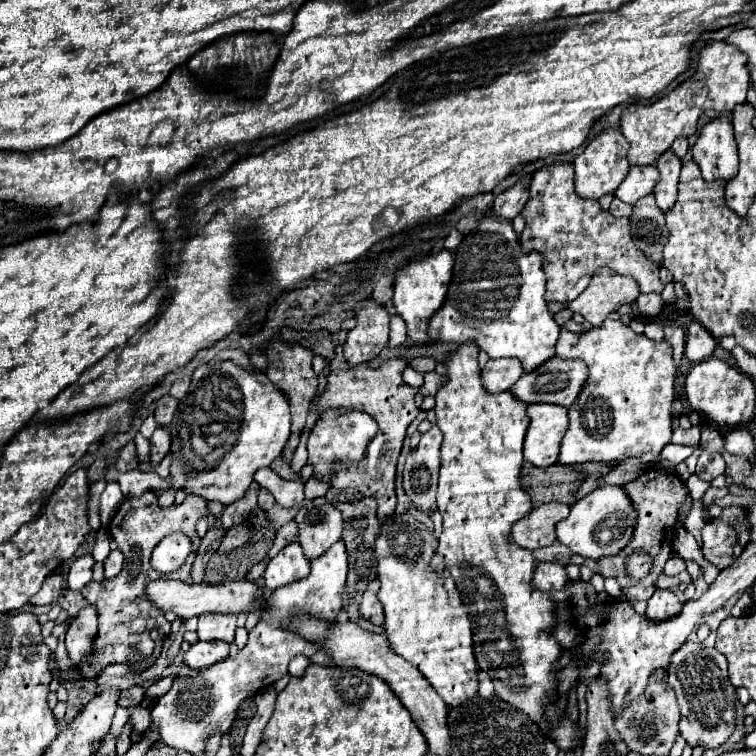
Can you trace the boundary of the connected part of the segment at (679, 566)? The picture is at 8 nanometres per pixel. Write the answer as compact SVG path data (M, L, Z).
M670 558L670 560L666 562L664 574L668 574L668 576L676 576L676 574L680 574L680 572L684 572L684 570L686 570L686 564L684 564L682 558Z

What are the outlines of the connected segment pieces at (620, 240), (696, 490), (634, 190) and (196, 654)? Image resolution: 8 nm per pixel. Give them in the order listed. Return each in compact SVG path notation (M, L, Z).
M552 164L548 168L538 170L530 180L530 198L524 206L522 218L526 220L526 228L520 234L520 246L524 252L538 252L542 256L542 266L546 274L546 300L554 300L560 304L572 302L578 294L586 290L590 278L604 266L614 270L616 274L632 276L640 284L640 292L662 292L664 284L658 276L660 264L648 260L642 252L636 250L632 234L630 234L630 220L628 218L614 218L610 212L604 212L598 202L584 200L574 192L574 168L572 164Z
M692 474L692 476L688 478L686 486L688 486L688 492L690 492L690 496L692 496L694 500L700 500L700 498L704 496L704 492L710 488L710 484L704 482L704 480L700 480L696 474Z
M632 166L628 176L616 190L616 198L628 204L636 204L640 198L654 192L658 180L660 180L660 172L656 166Z
M196 642L190 646L190 650L184 654L184 662L194 668L194 670L202 670L208 668L220 660L228 658L228 644L224 642Z

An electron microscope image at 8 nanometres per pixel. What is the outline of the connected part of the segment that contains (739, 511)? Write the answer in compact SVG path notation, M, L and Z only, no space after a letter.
M726 506L722 514L702 528L702 554L718 570L728 568L750 540L748 512L742 506Z

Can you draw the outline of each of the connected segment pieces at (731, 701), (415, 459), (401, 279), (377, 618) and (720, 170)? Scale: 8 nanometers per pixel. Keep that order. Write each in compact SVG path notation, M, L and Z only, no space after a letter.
M718 652L718 674L688 674L686 666L688 658L672 656L668 666L668 682L676 690L678 706L680 706L680 734L684 736L688 746L702 748L720 748L732 736L736 726L736 688L730 684L726 660Z
M432 426L426 434L422 434L418 448L408 454L404 464L404 492L424 514L432 514L436 510L440 446L442 432L438 426Z
M442 250L438 254L430 256L418 256L412 262L408 262L402 270L396 272L396 282L394 282L394 306L398 316L406 322L408 328L408 338L404 346L422 346L422 344L432 344L428 336L428 326L430 318L442 308L448 292L448 284L452 280L452 268L454 268L454 256L448 250Z
M372 580L372 584L368 584L362 604L360 604L360 614L364 620L380 626L384 622L384 612L382 612L382 604L378 600L378 588L380 588L378 580Z
M710 120L700 132L692 148L692 156L706 182L732 180L738 174L738 150L730 120Z

